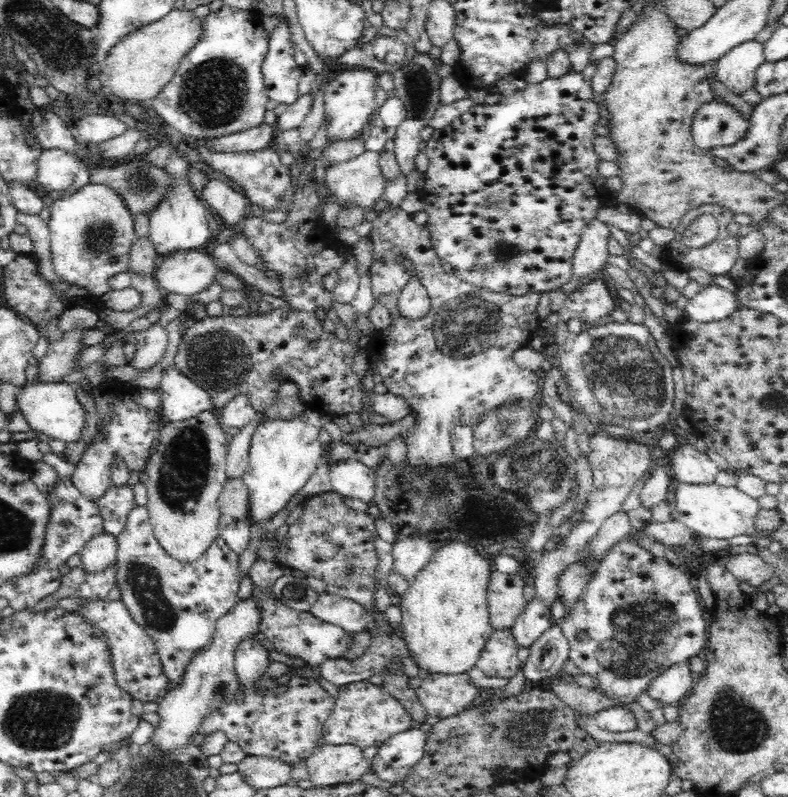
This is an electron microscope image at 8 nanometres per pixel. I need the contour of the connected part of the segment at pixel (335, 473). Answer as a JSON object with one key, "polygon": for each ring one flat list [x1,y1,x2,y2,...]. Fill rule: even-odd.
{"polygon":[[338,457,329,470,331,490,346,498,360,498,366,503,374,498,375,469,354,460]]}

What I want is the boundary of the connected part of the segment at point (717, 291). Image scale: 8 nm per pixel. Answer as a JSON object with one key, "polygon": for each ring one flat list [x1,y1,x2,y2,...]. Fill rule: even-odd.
{"polygon":[[720,286,700,287,694,298,688,299,684,312,686,318,701,323,711,323,730,316,739,307,739,300]]}

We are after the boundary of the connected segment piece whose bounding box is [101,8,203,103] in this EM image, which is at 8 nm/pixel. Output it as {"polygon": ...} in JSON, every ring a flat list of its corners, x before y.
{"polygon":[[175,8,156,22,120,39,101,62,101,82,123,100,151,100,172,80,180,62,202,34,202,21,192,11]]}

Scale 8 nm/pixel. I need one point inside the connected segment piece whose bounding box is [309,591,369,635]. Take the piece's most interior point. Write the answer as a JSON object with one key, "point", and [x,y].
{"point":[345,613]}

